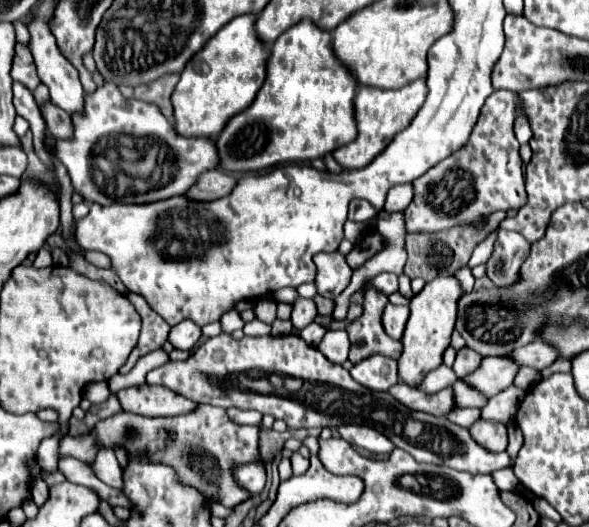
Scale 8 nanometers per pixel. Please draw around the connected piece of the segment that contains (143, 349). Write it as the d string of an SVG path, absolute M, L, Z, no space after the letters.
M129 292L127 296L131 300L131 304L135 306L135 310L139 312L141 320L143 320L143 328L141 328L141 336L139 342L129 355L126 363L120 368L119 373L126 374L133 368L137 360L146 355L147 352L159 350L163 346L163 342L167 340L167 334L171 330L171 326L155 312L149 308L149 304L145 302L143 296Z

